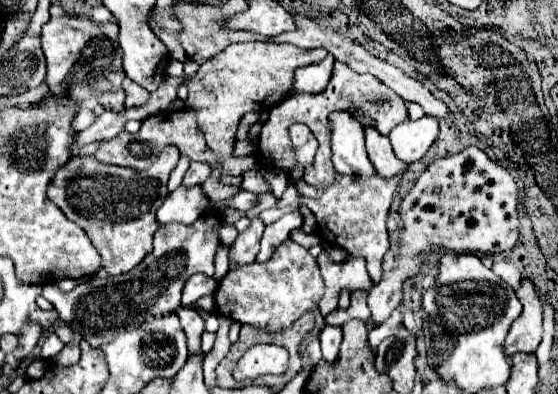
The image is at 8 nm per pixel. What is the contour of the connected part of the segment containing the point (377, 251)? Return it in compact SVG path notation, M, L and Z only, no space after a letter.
M374 176L370 180L348 180L348 182L336 180L330 188L324 188L322 196L316 200L310 200L310 198L298 194L298 190L290 184L288 190L284 192L284 196L278 200L278 204L270 210L262 210L258 216L268 226L268 224L280 220L284 214L298 210L300 204L308 206L318 222L316 232L326 242L342 248L348 256L362 256L366 260L370 278L374 280L374 284L378 284L378 280L382 276L380 264L382 264L382 258L390 244L388 230L386 230L386 216L388 216L388 210L392 204L392 194L396 190L398 180L400 180L400 176L396 176L392 180L384 180L382 176Z

